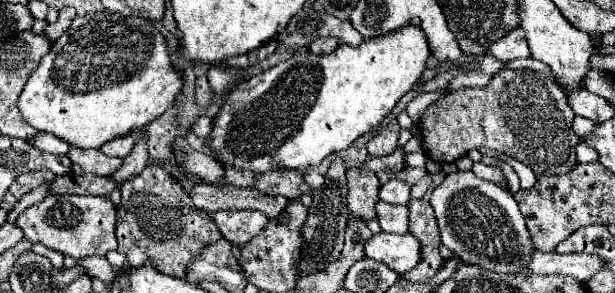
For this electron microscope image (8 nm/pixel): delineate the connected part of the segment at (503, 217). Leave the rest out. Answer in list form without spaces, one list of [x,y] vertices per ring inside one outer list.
[[[453,172],[447,174],[445,180],[433,190],[429,204],[435,210],[441,244],[455,256],[461,256],[467,264],[501,274],[531,274],[525,264],[529,264],[529,256],[533,256],[535,248],[529,240],[529,230],[519,206],[509,190],[481,180],[473,172]]]

